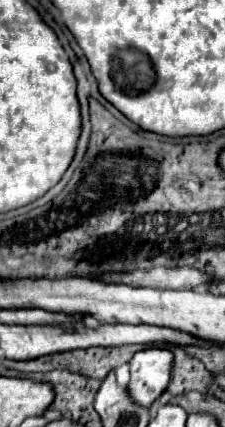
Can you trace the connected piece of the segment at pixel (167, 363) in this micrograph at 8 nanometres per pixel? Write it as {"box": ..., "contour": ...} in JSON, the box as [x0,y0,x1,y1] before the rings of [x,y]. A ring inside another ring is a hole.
{"box":[131,348,173,406],"contour":[[[147,348],[131,358],[131,396],[143,404],[151,406],[157,396],[167,388],[171,380],[173,352],[165,348]]]}

